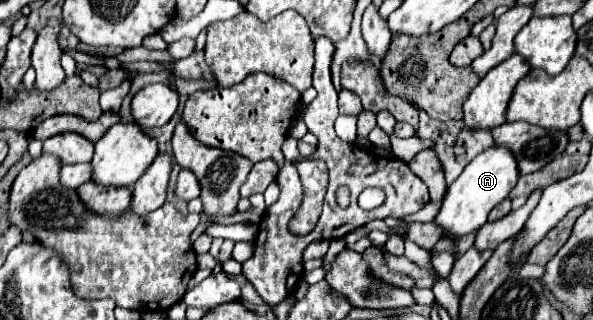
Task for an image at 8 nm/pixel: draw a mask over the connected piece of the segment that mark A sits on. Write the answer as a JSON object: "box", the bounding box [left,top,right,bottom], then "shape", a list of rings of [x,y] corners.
{"box":[435,145,519,237],"shape":[[[493,145],[493,147],[485,149],[465,167],[465,171],[457,177],[457,181],[453,185],[449,185],[441,211],[435,217],[437,225],[459,237],[481,229],[487,221],[489,211],[511,193],[511,189],[517,185],[517,179],[519,179],[517,159],[513,159],[513,153],[507,147]]]}

